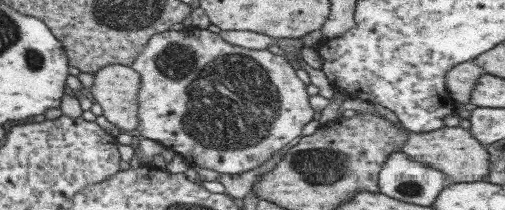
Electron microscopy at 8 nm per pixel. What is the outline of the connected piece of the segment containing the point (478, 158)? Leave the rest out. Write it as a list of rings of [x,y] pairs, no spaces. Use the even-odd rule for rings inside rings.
[[[371,103],[375,111],[381,117],[390,121],[394,126],[401,128],[407,135],[406,141],[402,144],[400,151],[407,154],[410,159],[422,161],[425,165],[431,166],[432,169],[440,170],[446,177],[448,183],[472,183],[473,181],[483,181],[489,172],[488,170],[488,153],[484,146],[471,136],[470,130],[460,128],[459,126],[447,127],[431,131],[412,133],[404,128],[398,121],[395,113],[389,109],[384,109],[378,103]]]

